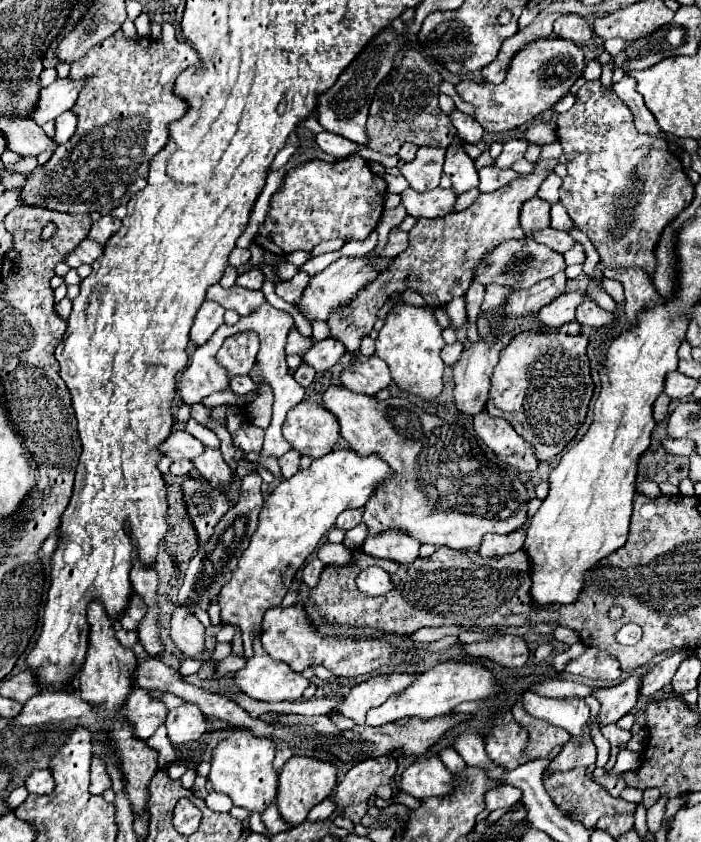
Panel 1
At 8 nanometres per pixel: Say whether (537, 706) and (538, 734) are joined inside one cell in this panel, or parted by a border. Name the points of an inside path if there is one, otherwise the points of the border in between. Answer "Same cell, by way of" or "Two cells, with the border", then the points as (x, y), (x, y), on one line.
Two cells, with the border (519, 700), (523, 708), (531, 716), (542, 718), (547, 720), (548, 723), (553, 724), (553, 726), (564, 728), (564, 731), (567, 731), (571, 738)

